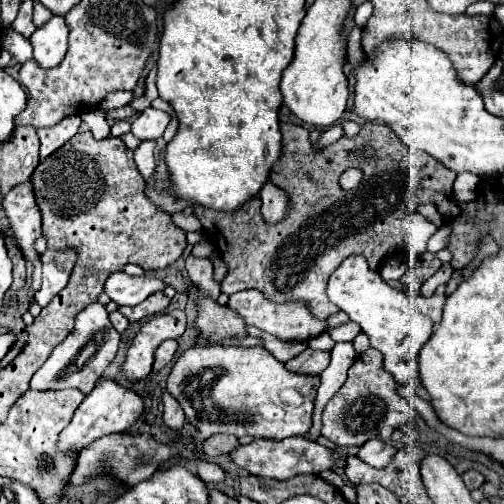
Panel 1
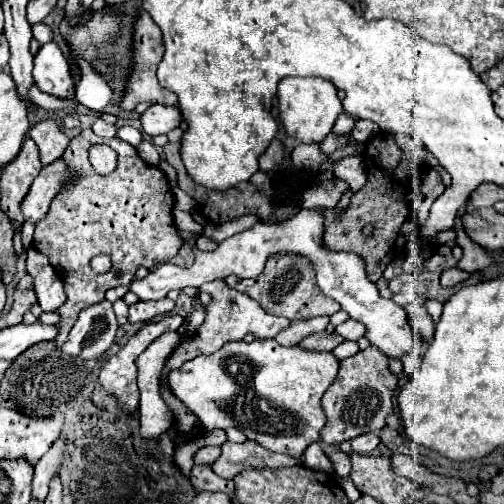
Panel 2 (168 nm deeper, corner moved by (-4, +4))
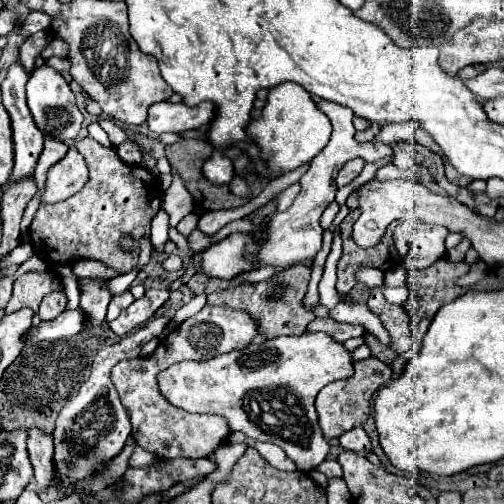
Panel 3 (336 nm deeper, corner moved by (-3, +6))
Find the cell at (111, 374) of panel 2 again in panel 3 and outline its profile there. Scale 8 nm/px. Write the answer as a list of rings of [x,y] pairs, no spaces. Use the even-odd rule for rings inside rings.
[[[161,316],[157,320],[153,318],[143,328],[135,330],[135,334],[121,338],[113,346],[101,348],[95,354],[87,382],[61,408],[61,412],[55,420],[55,432],[53,432],[53,442],[55,442],[53,464],[55,464],[55,472],[57,472],[55,488],[61,490],[65,496],[73,494],[75,486],[79,486],[79,482],[83,482],[91,474],[99,472],[101,466],[105,466],[111,458],[115,458],[123,450],[123,446],[131,434],[131,422],[127,418],[127,410],[123,410],[123,404],[121,404],[119,394],[109,378],[109,372],[119,360],[137,358],[143,344],[157,338],[167,324],[169,324],[167,318],[161,318]]]

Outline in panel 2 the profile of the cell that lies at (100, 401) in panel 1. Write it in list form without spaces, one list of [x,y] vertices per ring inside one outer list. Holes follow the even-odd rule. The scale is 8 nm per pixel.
[[[58,438],[54,442],[54,446],[48,450],[48,454],[44,458],[40,458],[40,462],[34,466],[34,482],[32,482],[32,490],[36,492],[34,498],[38,498],[40,502],[46,498],[48,490],[50,490],[50,482],[54,476],[58,476],[62,464],[64,464],[64,454],[66,454],[66,438]]]

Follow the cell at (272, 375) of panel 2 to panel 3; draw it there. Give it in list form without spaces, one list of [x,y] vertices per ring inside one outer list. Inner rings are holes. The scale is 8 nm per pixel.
[[[325,332],[271,338],[261,346],[219,354],[207,362],[177,362],[159,372],[157,384],[163,398],[187,412],[221,414],[231,430],[243,432],[249,440],[277,444],[301,472],[317,468],[329,444],[319,430],[315,396],[329,382],[349,378],[353,358]]]

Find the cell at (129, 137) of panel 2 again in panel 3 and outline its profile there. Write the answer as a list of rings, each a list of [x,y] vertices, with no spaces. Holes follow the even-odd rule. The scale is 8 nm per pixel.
[[[125,142],[117,148],[117,154],[119,158],[125,162],[125,164],[131,164],[131,166],[139,166],[141,164],[141,152],[139,148],[133,144],[133,142]]]

